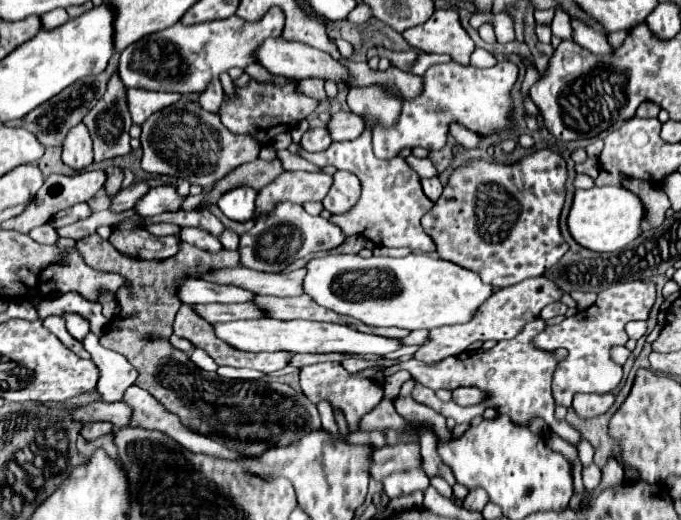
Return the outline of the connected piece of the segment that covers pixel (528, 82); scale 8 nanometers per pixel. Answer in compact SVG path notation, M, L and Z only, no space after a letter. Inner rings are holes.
M524 59L523 63L527 67L527 70L526 78L524 78L524 82L522 82L522 88L520 88L520 92L526 96L528 95L528 92L530 92L530 88L536 84L536 80L540 80L540 72L538 72L538 70L532 66L528 59Z

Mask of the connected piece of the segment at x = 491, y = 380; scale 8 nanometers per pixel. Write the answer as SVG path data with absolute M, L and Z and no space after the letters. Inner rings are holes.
M536 318L532 324L524 326L524 332L512 340L498 342L492 350L486 352L462 352L460 356L450 356L434 364L424 364L422 360L408 360L402 364L392 366L390 370L408 370L414 380L420 384L438 390L438 388L458 388L458 386L476 386L480 390L486 390L490 394L490 400L486 400L486 406L492 406L498 414L512 416L516 424L528 426L532 418L542 418L552 432L556 432L562 440L570 442L572 446L578 446L580 432L574 430L566 420L554 418L554 398L552 398L552 376L556 372L556 366L568 356L564 348L558 348L554 352L546 352L534 344L534 338L546 328L546 320Z

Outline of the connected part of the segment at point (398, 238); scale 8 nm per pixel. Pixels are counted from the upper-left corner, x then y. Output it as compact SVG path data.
M364 132L350 142L332 142L324 152L310 153L299 146L298 153L307 161L323 168L336 166L338 170L354 172L362 182L360 202L346 214L332 216L330 222L338 224L346 236L364 234L376 246L406 246L414 252L434 252L432 238L422 230L420 218L432 208L432 202L424 196L418 174L404 162L404 158L380 160L372 152L372 132Z

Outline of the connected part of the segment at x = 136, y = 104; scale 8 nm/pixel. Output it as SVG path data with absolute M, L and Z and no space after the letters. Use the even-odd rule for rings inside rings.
M128 90L128 106L132 114L134 124L144 124L150 114L156 114L170 104L176 104L182 96L180 94L168 94L168 92L140 92L140 90Z

